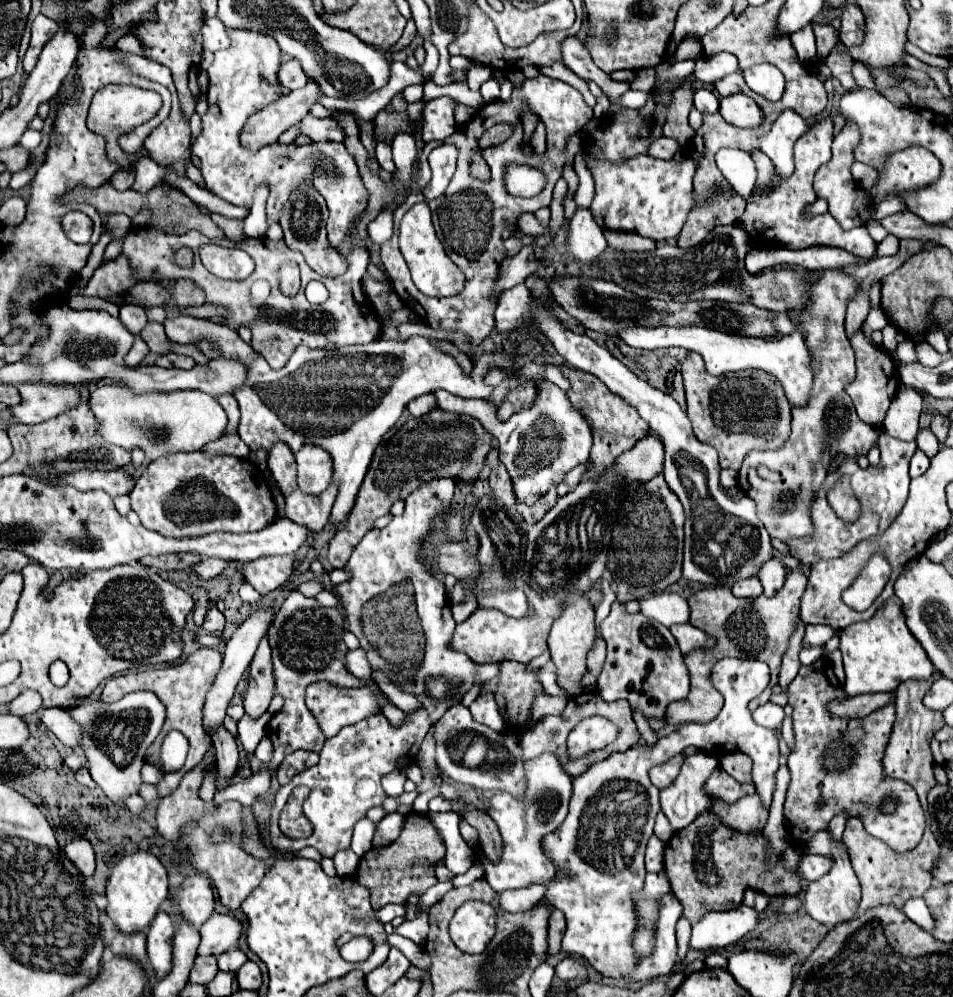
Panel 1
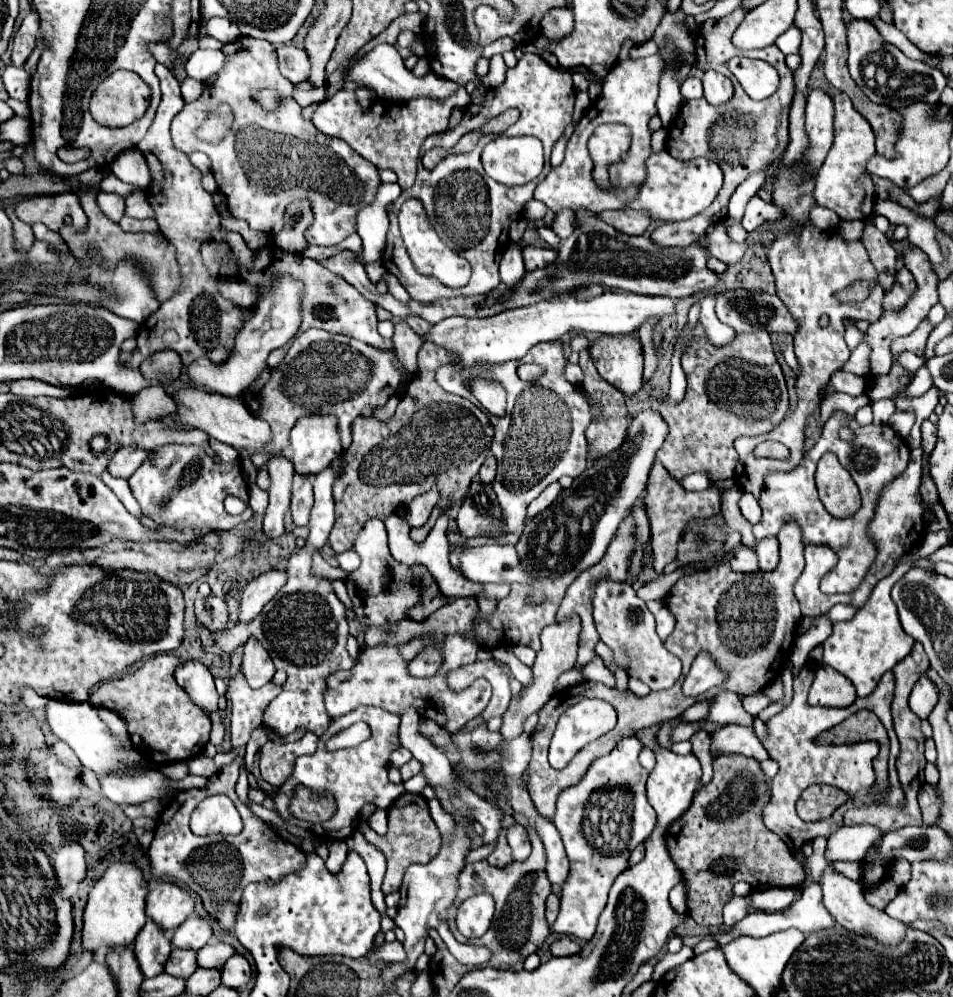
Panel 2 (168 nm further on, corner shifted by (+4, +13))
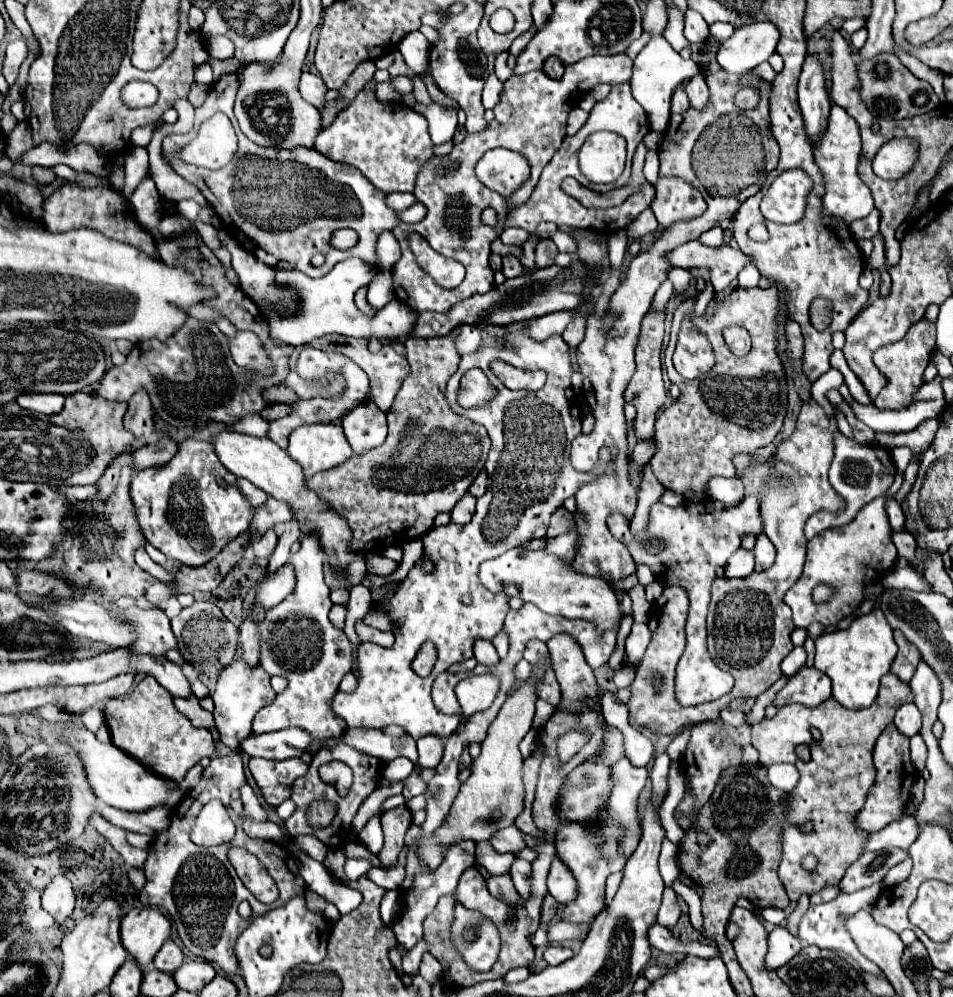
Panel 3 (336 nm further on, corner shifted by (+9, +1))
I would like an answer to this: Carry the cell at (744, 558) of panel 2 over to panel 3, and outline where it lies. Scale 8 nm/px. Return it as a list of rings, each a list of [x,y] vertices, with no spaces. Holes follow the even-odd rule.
[[[739,549],[725,565],[725,577],[747,577],[753,573],[753,553]]]

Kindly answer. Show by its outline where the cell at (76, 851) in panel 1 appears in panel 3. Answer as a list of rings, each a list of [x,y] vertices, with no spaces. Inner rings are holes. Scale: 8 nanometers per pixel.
[[[57,875],[43,891],[43,909],[55,915],[57,923],[63,923],[75,909],[75,891],[73,883],[65,875]]]

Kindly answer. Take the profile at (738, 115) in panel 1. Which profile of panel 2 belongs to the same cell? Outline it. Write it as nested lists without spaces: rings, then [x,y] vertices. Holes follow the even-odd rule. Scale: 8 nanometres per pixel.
[[[704,71],[702,75],[702,85],[704,85],[704,99],[710,105],[722,105],[732,97],[732,81],[716,71]]]

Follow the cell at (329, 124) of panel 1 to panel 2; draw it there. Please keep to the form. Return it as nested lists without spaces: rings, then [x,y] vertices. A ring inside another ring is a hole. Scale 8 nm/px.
[[[464,87],[456,95],[452,95],[444,103],[436,103],[428,97],[418,97],[410,101],[390,101],[390,99],[374,99],[368,111],[360,107],[354,91],[338,91],[332,99],[318,105],[312,123],[318,131],[330,137],[344,139],[354,151],[358,151],[364,159],[374,163],[378,169],[390,169],[398,175],[398,185],[402,189],[410,189],[416,179],[418,153],[424,139],[432,133],[440,133],[448,127],[448,117],[454,107],[470,105],[470,95]]]

